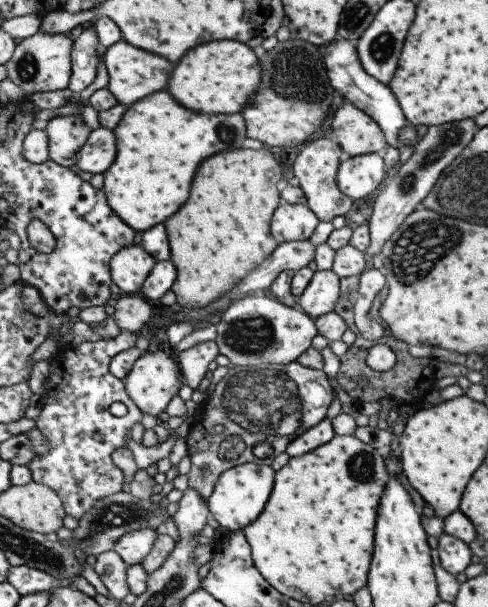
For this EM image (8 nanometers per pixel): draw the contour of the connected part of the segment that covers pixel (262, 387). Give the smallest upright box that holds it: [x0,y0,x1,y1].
[187,361,332,501]

